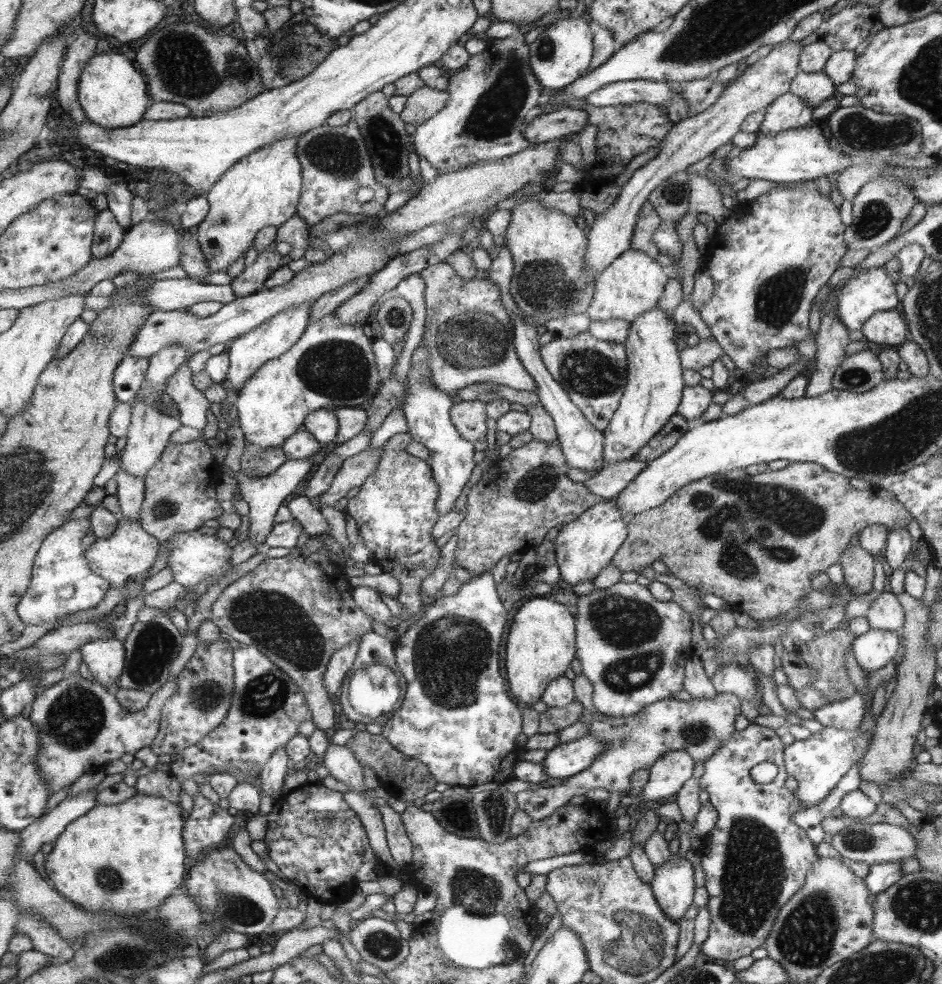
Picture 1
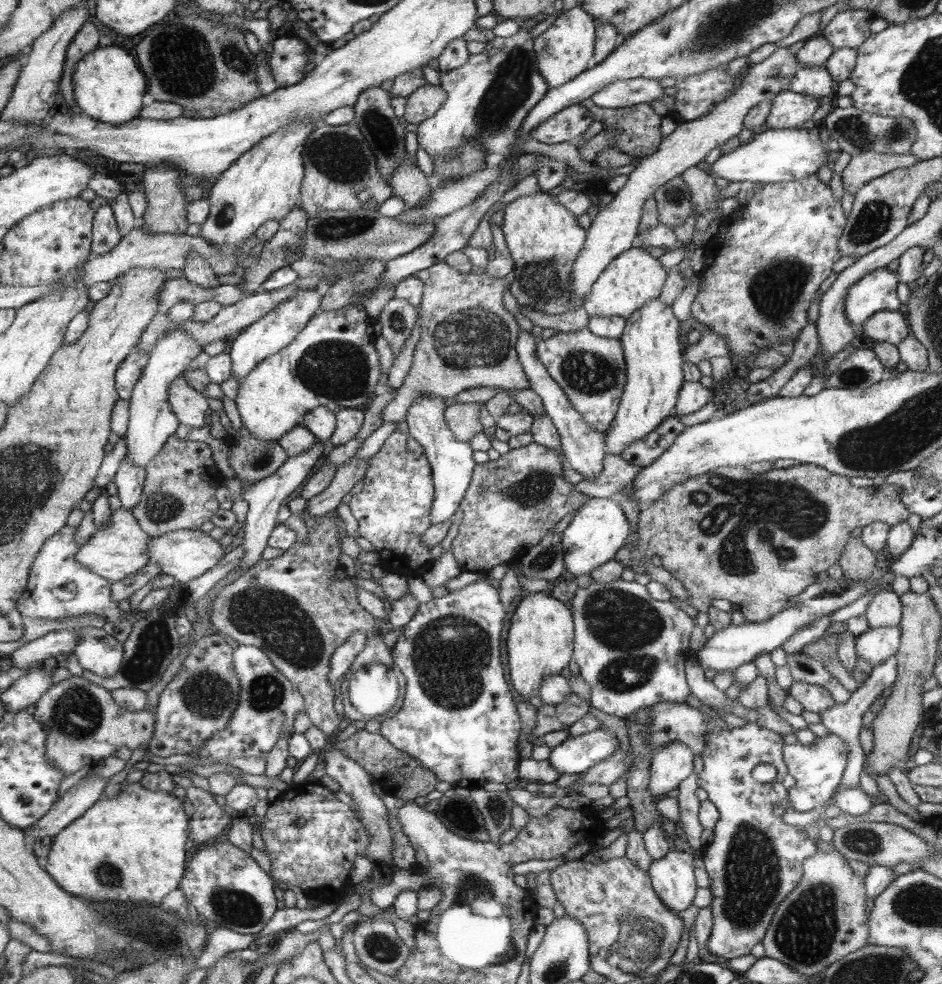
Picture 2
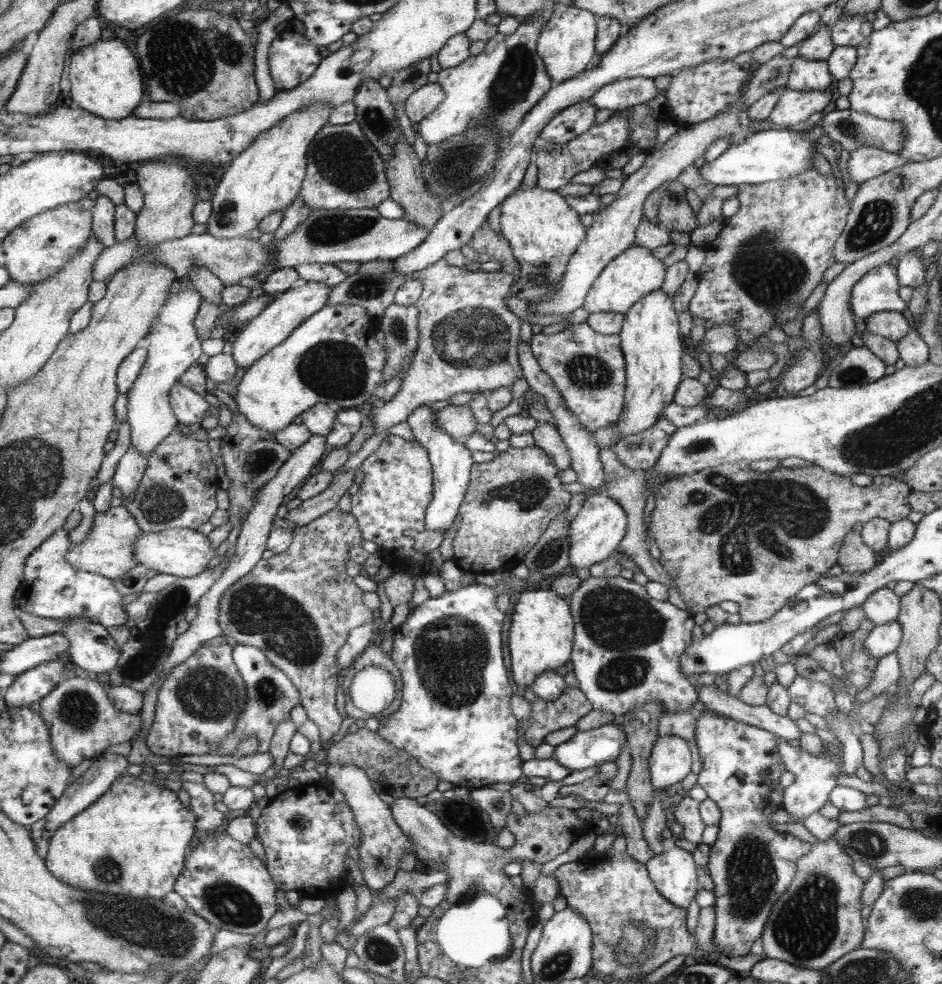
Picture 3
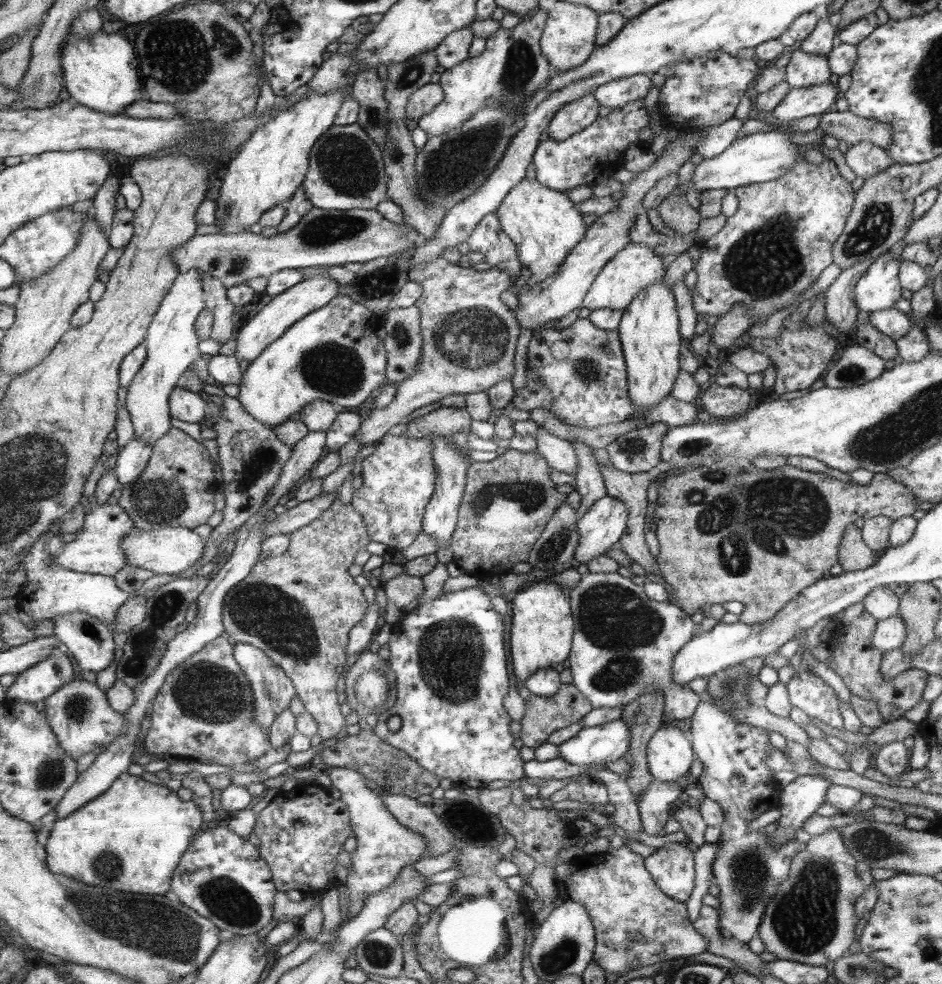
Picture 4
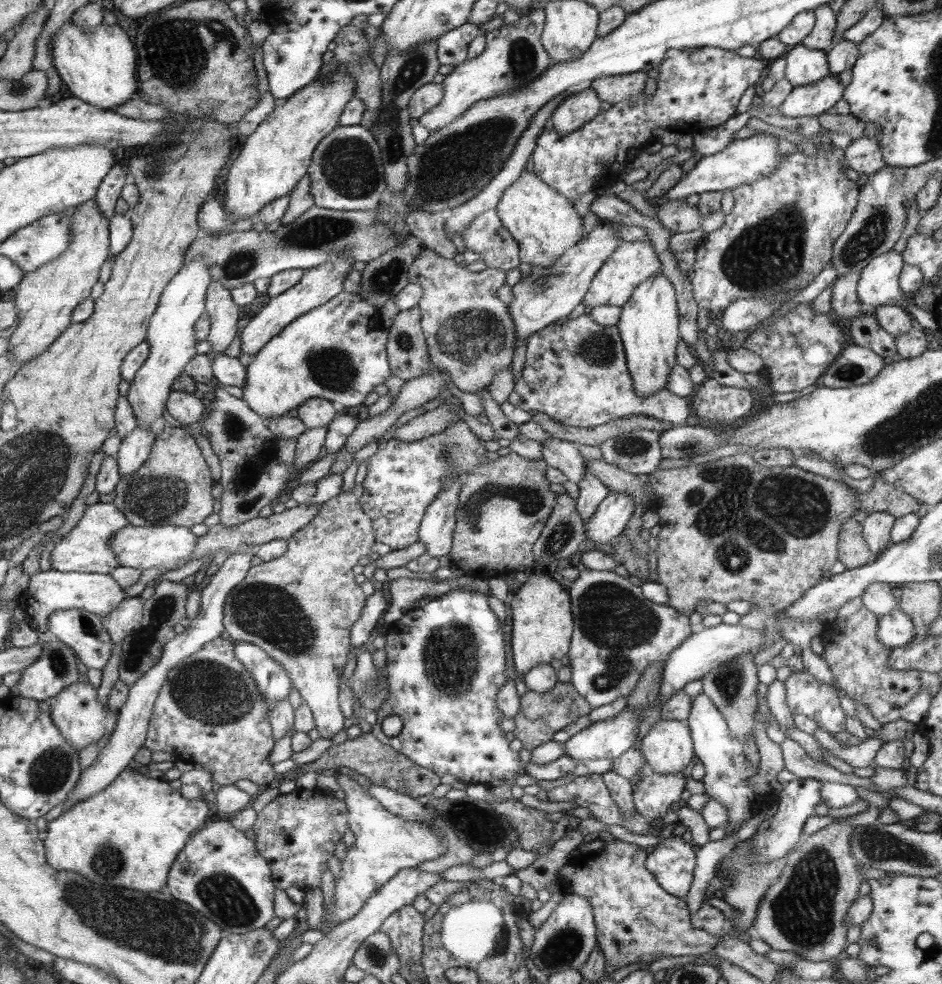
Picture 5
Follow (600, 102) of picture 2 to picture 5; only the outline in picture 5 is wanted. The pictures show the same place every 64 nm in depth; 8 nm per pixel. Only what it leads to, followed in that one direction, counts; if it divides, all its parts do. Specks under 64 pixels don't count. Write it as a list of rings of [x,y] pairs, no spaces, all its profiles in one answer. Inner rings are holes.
[[[644,72],[606,76],[593,81],[590,86],[602,101],[616,105],[644,92],[644,85],[649,76]]]

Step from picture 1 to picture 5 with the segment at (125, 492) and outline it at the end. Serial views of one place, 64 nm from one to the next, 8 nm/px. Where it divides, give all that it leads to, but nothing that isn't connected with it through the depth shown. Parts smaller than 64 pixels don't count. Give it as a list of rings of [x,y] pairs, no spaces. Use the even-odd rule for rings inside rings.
[[[139,426],[122,438],[120,448],[115,456],[120,476],[134,474],[150,456],[156,434],[145,426]]]

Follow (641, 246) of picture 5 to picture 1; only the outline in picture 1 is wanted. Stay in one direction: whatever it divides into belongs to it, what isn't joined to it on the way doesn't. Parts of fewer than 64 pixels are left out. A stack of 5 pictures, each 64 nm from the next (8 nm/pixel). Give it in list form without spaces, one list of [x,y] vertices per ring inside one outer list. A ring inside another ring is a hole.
[[[630,248],[595,278],[593,302],[586,313],[591,320],[604,322],[620,319],[632,323],[657,306],[669,281],[667,269],[655,261],[655,258]]]

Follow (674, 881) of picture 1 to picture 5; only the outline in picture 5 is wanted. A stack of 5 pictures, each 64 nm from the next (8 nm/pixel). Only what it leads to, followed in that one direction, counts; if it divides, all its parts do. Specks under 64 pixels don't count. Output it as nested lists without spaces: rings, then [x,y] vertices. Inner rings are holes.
[[[670,836],[655,846],[645,862],[657,881],[676,898],[685,899],[692,892],[694,848],[682,837]]]

